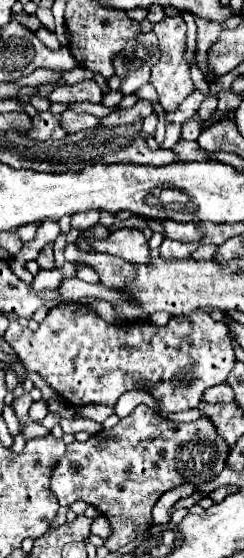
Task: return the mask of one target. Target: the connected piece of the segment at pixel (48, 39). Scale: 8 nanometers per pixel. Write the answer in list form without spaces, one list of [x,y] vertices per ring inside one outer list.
[[[39,28],[39,30],[37,30],[37,38],[39,38],[47,48],[51,48],[51,50],[59,50],[59,40],[57,40],[57,36],[51,34],[49,30]]]

